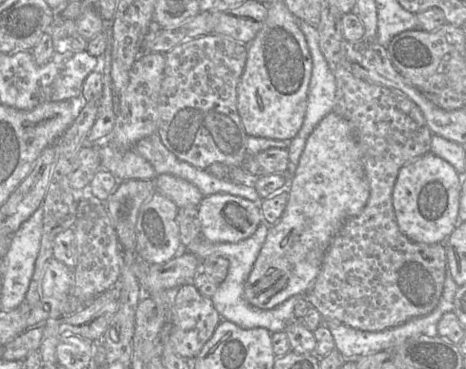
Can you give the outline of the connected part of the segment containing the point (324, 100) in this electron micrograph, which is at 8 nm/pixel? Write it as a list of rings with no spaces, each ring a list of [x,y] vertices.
[[[303,20],[299,21],[299,28],[305,36],[311,57],[312,57],[312,74],[307,94],[307,107],[304,116],[304,120],[299,132],[294,138],[290,140],[287,148],[289,154],[289,162],[286,174],[288,177],[293,177],[299,162],[299,158],[304,150],[307,138],[318,125],[318,123],[329,113],[333,112],[333,108],[336,102],[336,81],[335,77],[329,69],[328,63],[325,60],[322,52],[319,48],[319,34],[317,28],[311,26]]]

